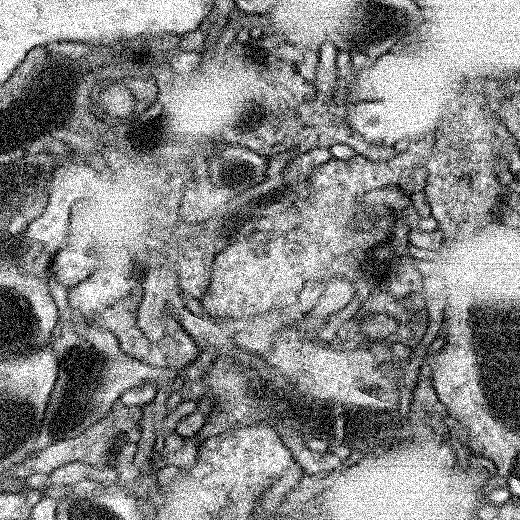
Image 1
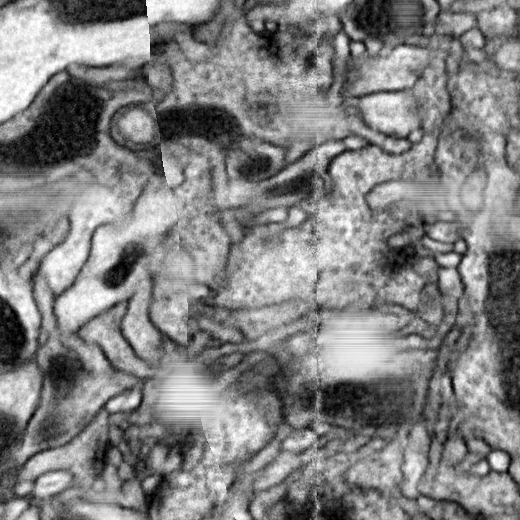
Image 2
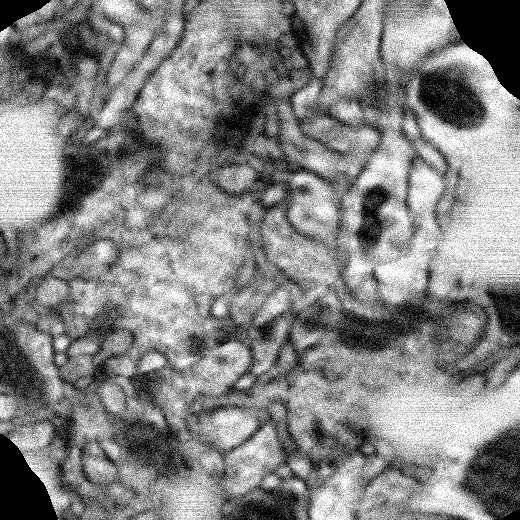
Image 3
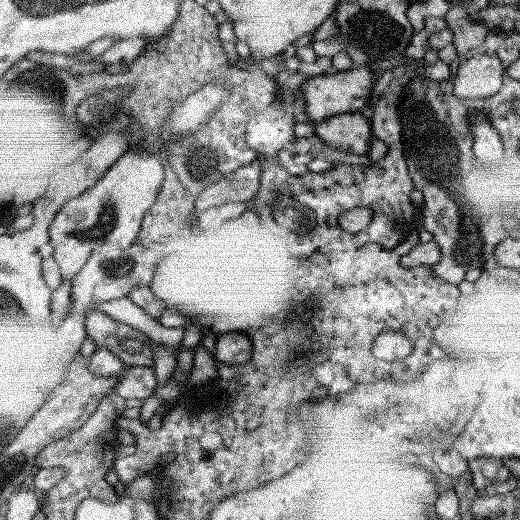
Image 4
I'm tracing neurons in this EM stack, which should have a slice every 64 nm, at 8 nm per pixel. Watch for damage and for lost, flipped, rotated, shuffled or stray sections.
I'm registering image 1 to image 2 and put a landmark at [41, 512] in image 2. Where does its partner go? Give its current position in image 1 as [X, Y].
[56, 503]

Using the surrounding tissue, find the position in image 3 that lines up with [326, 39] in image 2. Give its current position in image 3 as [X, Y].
[314, 464]

